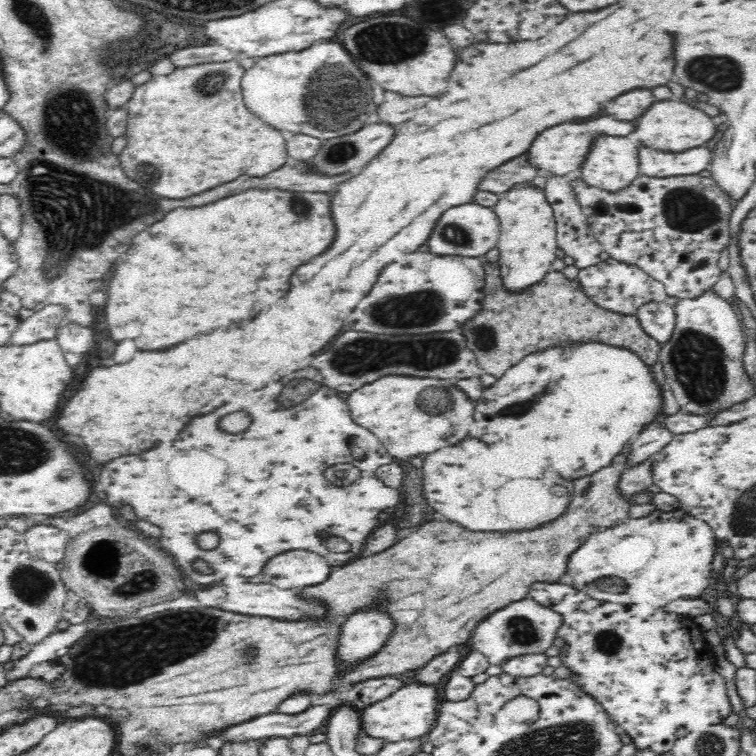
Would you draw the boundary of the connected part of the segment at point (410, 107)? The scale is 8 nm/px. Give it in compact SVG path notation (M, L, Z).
M392 92L386 93L386 104L378 107L378 118L380 121L386 120L386 122L396 124L398 122L405 123L406 120L412 120L414 114L426 106L432 98L430 96L414 96L414 98L406 98L406 96L398 96L398 94L392 94Z

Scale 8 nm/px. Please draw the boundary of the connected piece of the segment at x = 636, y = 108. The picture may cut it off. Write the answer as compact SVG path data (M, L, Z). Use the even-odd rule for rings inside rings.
M638 88L638 90L630 90L628 94L614 98L612 102L606 102L604 110L614 120L630 122L630 120L638 118L642 112L646 112L646 108L650 108L654 102L656 102L656 98L650 90Z

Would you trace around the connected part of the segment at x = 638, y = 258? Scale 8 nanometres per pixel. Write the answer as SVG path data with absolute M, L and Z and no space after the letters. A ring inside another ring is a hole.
M641 175L626 187L607 191L590 186L577 177L580 176L569 176L569 185L607 258L637 264L650 277L665 285L667 295L678 299L698 298L718 282L722 271L718 256L728 246L730 218L735 207L712 179L699 175L666 178Z

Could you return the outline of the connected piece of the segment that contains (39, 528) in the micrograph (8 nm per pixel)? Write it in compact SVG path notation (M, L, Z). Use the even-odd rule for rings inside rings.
M38 524L29 527L23 534L30 554L37 559L54 564L65 560L70 537L64 530Z

